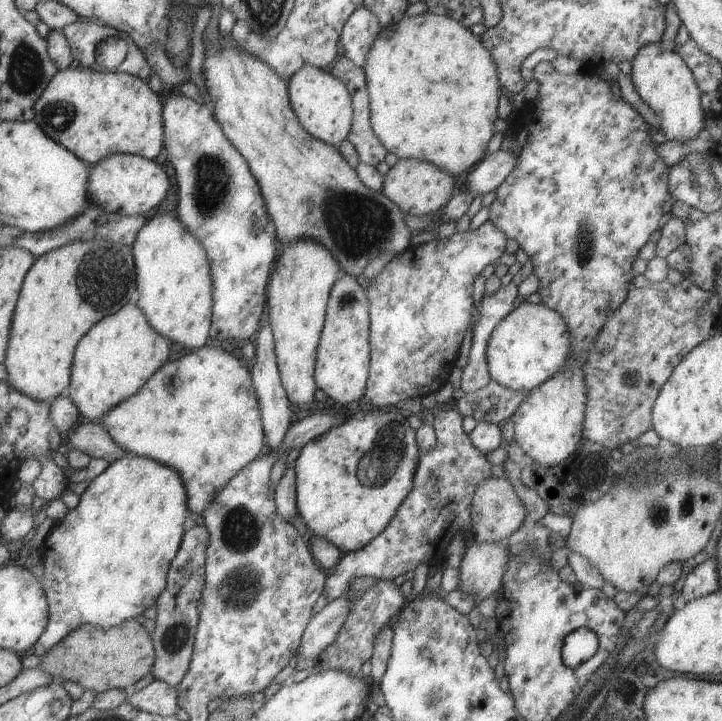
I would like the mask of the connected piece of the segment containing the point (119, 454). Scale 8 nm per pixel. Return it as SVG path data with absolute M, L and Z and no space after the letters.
M81 421L69 432L72 447L84 452L91 458L102 458L110 463L129 455L112 439L106 428L99 422Z

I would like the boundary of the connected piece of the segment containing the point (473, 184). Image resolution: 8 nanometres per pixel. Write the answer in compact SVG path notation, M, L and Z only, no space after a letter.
M499 150L485 156L486 158L468 174L467 190L474 192L474 197L482 197L482 195L496 191L496 188L506 180L508 174L512 173L518 162L518 157L514 158L513 153L514 151L511 150Z

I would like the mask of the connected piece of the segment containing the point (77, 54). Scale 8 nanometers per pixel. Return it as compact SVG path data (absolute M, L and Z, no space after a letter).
M74 22L61 31L72 52L73 60L80 62L80 67L98 71L96 48L108 36L118 36L120 32L108 25L100 26L96 22Z

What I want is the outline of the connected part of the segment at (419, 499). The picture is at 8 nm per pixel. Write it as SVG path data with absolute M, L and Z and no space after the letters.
M438 410L429 417L431 426L435 429L437 444L434 450L430 452L419 452L419 462L414 474L412 491L406 496L406 499L400 504L394 518L390 524L374 538L362 551L346 552L338 562L334 574L325 582L323 594L328 601L336 600L349 590L350 584L362 576L373 578L395 579L401 574L412 572L418 568L420 562L432 564L434 556L438 550L447 550L450 542L454 540L456 532L464 532L468 536L468 541L474 534L472 531L472 500L476 494L476 488L486 480L492 478L492 466L487 460L486 454L481 452L472 444L469 434L466 434L462 428L464 417L456 410Z

